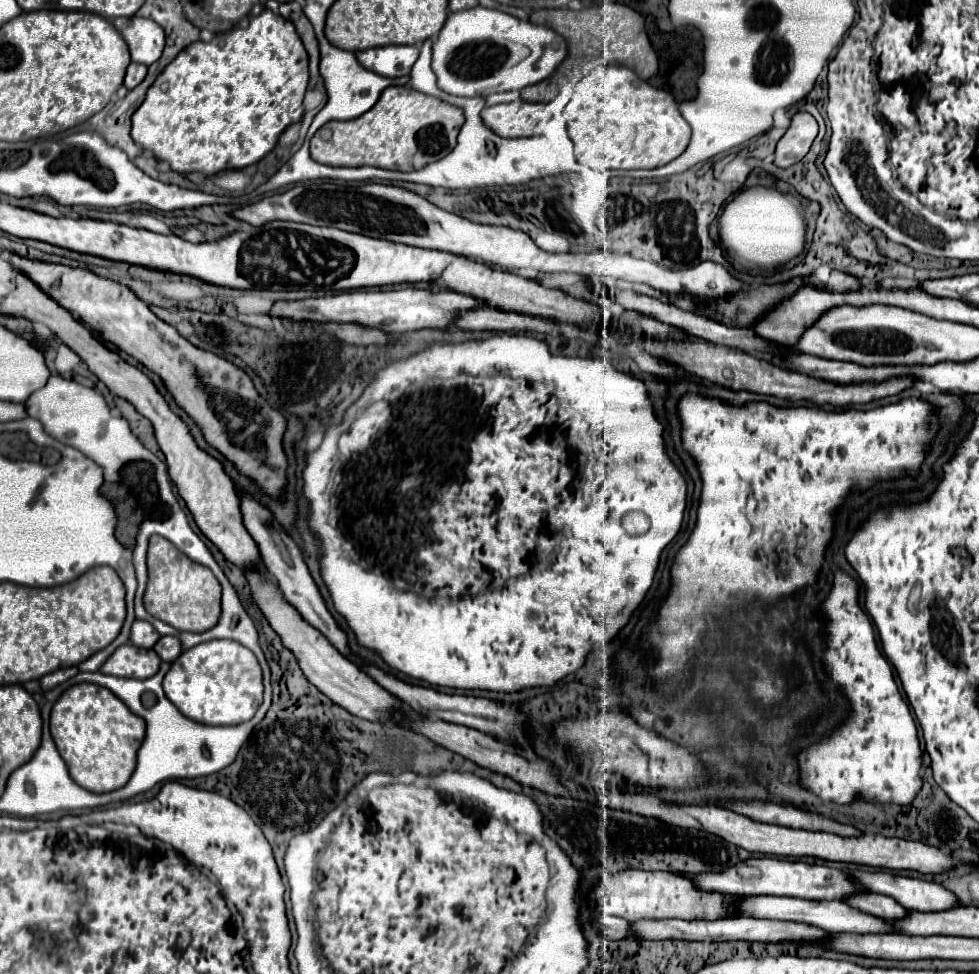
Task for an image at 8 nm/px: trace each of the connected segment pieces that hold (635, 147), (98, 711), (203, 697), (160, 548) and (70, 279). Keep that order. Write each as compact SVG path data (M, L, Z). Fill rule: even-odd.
M600 66L584 76L574 96L566 106L568 134L576 146L576 158L582 166L592 170L634 170L634 168L658 168L678 158L690 142L690 126L682 118L674 96L662 88L644 82L634 70L626 66Z
M76 684L68 688L54 704L50 716L50 732L76 784L90 792L112 792L122 788L136 768L136 752L146 736L146 722L128 710L126 704L108 688L98 684Z
M210 640L180 654L164 678L170 702L188 718L202 724L242 724L262 704L262 668L246 646L232 640Z
M152 536L148 546L148 588L144 594L146 610L174 626L178 632L206 632L220 618L220 582L210 568L192 562L162 536Z
M14 252L8 254L8 262L14 268L20 268L20 272L34 280L34 284L38 284L40 290L44 290L62 308L76 312L80 320L98 330L104 340L114 342L120 350L156 372L164 380L176 404L202 428L208 444L232 460L242 474L254 478L254 482L268 494L282 494L282 488L286 486L286 456L282 452L286 420L258 396L244 370L212 352L192 346L170 324L152 314L148 304L144 304L130 288L114 280L100 278L84 268L28 260Z

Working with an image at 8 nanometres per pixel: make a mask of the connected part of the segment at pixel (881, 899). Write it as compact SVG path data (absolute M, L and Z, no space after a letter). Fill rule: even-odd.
M862 892L860 896L850 896L846 900L846 904L854 906L862 912L886 918L886 920L900 920L902 916L908 914L908 910L902 908L894 898L884 896L884 894L876 894L876 892Z

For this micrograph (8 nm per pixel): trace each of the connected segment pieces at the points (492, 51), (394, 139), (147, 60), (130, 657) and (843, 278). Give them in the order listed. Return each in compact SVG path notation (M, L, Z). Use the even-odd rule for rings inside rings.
M476 6L448 14L446 24L434 40L432 70L438 78L438 88L446 94L486 98L494 92L522 90L546 80L566 54L568 44L554 30L518 20L500 10ZM520 48L530 48L530 56L518 60Z
M408 86L386 88L376 106L348 122L328 122L310 140L310 154L328 166L374 166L386 170L420 170L450 154L464 124L460 108Z
M116 18L114 26L124 36L130 48L132 62L140 64L154 64L164 50L164 30L148 18Z
M124 644L106 660L100 672L118 678L144 680L148 676L154 676L158 668L160 668L160 656L156 656L154 650L144 650L132 644Z
M834 270L826 288L832 288L832 290L836 290L836 292L846 292L846 290L856 290L856 288L860 288L860 284L862 284L862 282L860 282L858 278Z

